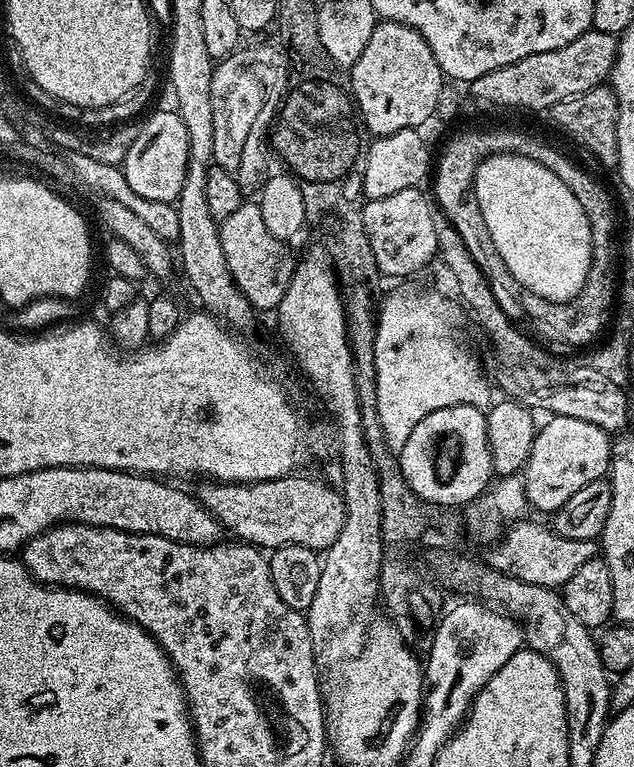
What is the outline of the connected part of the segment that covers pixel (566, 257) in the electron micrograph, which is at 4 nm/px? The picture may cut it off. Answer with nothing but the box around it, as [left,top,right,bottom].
[476,152,592,304]

